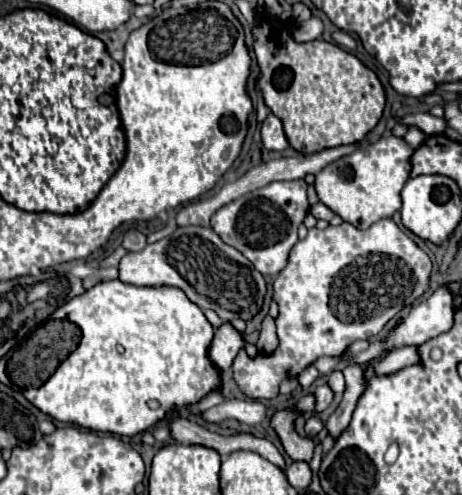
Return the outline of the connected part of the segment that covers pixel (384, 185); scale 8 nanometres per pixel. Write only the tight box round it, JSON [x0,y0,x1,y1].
[315,136,413,228]

